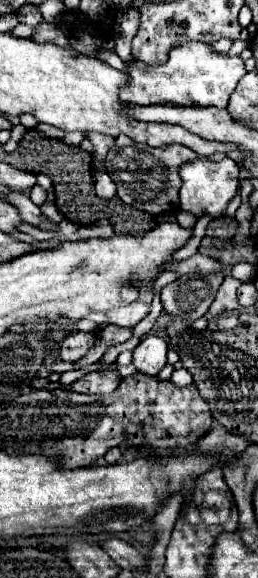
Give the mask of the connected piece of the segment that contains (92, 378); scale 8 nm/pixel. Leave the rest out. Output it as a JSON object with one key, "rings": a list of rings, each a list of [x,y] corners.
{"rings":[[[114,370],[108,372],[88,372],[80,380],[76,380],[70,388],[82,394],[100,394],[110,396],[120,384],[120,376]]]}

